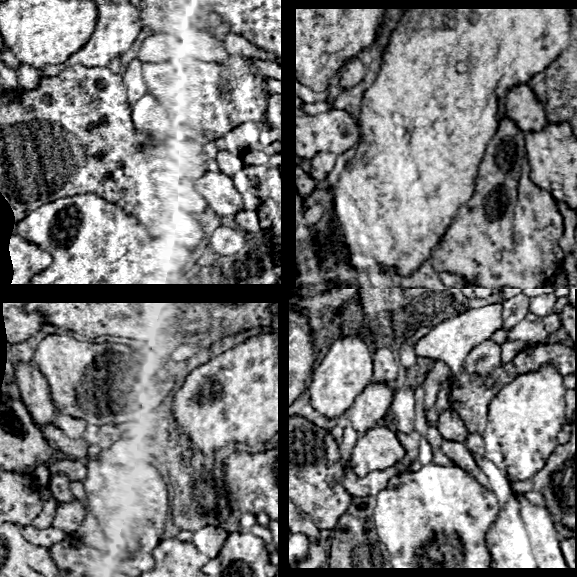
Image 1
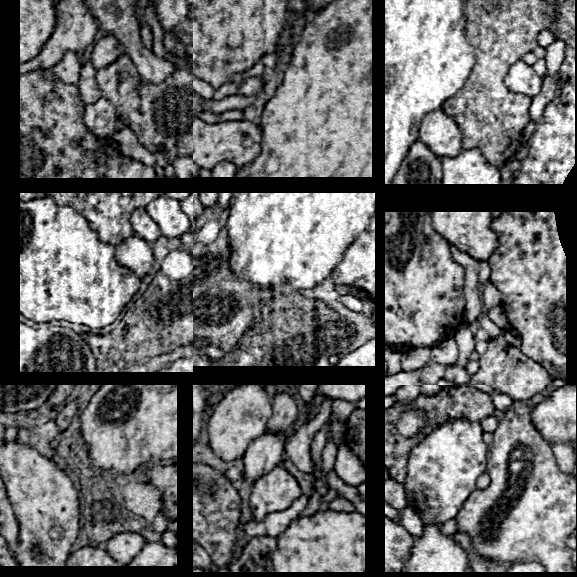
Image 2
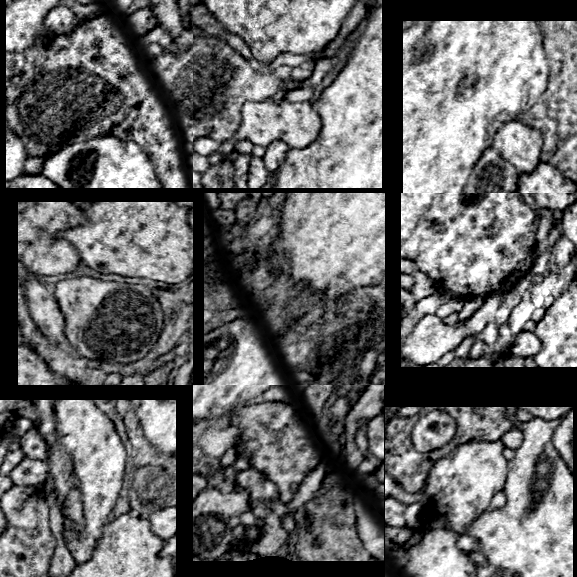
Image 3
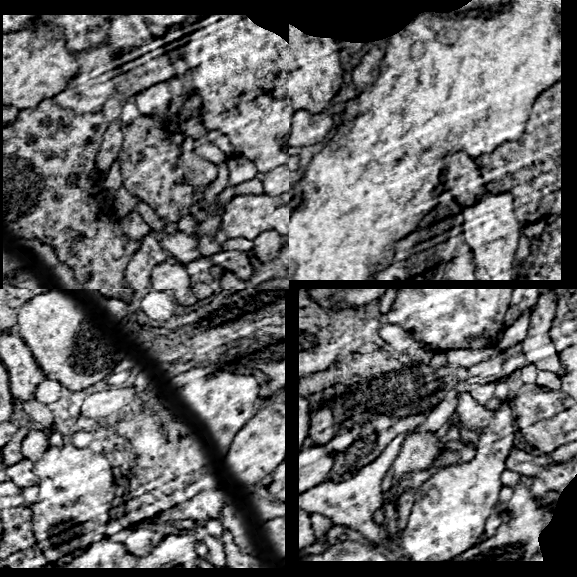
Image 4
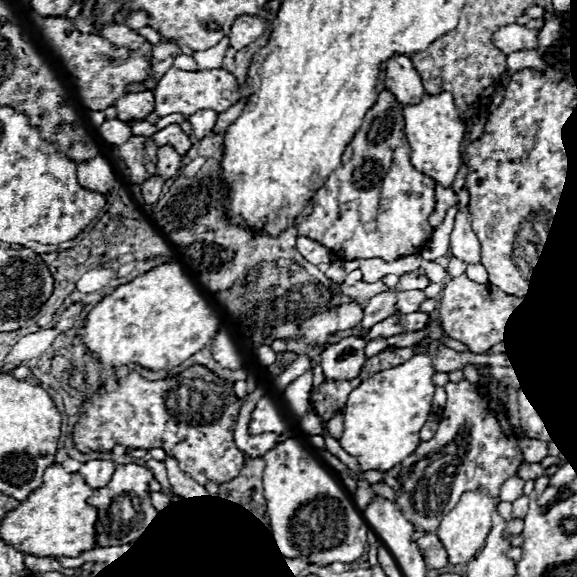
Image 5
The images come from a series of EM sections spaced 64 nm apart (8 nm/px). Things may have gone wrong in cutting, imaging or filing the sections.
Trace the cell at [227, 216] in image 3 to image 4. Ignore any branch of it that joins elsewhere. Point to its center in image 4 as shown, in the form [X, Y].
[183, 294]

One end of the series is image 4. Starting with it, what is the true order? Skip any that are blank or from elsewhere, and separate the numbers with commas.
4, 5, 1, 2, 3

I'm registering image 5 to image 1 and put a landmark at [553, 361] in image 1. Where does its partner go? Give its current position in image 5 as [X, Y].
[420, 358]

